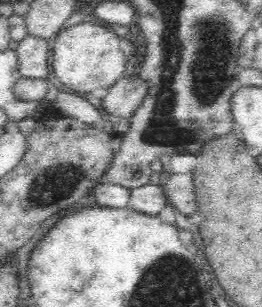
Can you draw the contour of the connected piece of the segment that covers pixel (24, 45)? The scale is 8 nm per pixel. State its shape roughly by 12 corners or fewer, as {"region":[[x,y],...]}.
{"region":[[34,36],[16,46],[22,78],[46,82],[50,46]]}

